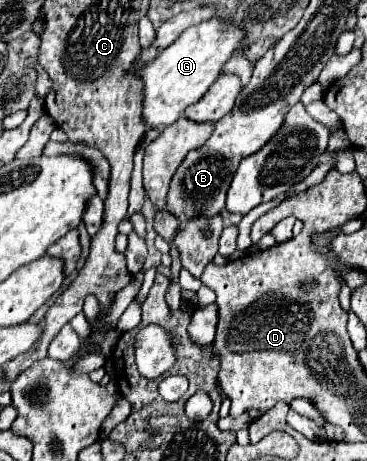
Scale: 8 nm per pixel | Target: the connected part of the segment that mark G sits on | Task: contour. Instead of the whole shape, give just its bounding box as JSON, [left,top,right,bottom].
[138,17,244,127]

